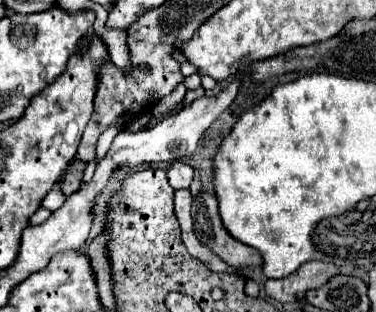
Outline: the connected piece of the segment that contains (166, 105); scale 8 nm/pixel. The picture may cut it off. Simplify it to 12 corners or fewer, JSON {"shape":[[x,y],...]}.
{"shape":[[177,85],[173,93],[153,105],[151,115],[159,117],[175,111],[183,101],[185,89]]}

